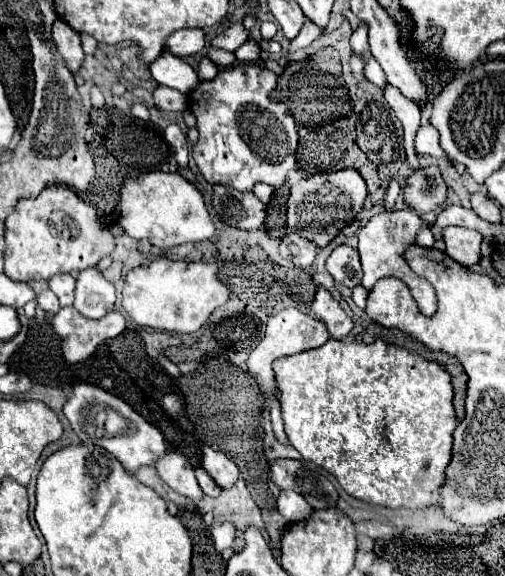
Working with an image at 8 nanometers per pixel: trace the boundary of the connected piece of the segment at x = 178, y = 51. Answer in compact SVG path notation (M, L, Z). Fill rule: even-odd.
M186 29L186 31L176 31L166 39L166 51L170 51L176 57L190 57L196 55L204 49L206 45L206 35L204 31L198 29Z

